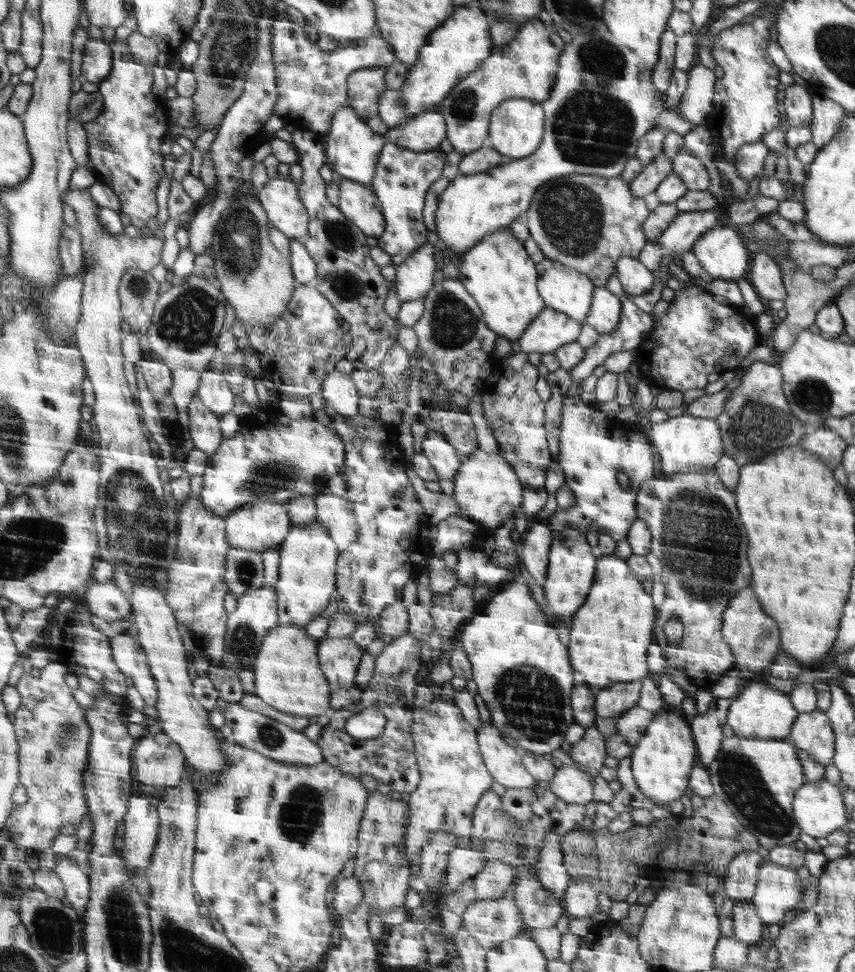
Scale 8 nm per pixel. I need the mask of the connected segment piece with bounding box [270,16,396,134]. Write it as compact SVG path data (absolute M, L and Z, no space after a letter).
M276 16L270 27L275 90L278 94L273 114L282 117L285 126L292 123L296 129L310 129L327 134L333 113L340 106L345 106L339 101L347 99L348 78L361 69L389 68L394 64L396 56L392 46L378 33L346 48L337 48L331 52L322 51L316 43L308 41L302 24L298 17L288 20Z

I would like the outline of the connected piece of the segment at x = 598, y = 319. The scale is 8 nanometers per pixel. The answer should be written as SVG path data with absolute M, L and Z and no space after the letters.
M595 287L590 314L584 320L600 335L610 334L621 318L621 299L606 287Z

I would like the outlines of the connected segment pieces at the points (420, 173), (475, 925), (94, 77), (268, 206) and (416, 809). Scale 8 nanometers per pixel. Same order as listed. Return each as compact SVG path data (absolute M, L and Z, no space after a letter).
M386 142L370 184L386 218L386 230L377 237L378 248L382 248L391 256L401 254L406 257L417 252L418 248L428 240L430 232L423 222L425 196L430 186L443 176L445 158L446 153L439 148L412 151L401 148L395 143Z
M512 894L496 900L476 900L461 914L470 936L485 949L512 940L524 928L523 913L512 900Z
M91 39L86 47L83 80L101 84L115 68L114 51L104 39Z
M274 176L256 192L273 228L291 239L304 241L310 227L299 185L288 176Z
M436 698L431 705L413 707L412 724L407 726L409 734L415 744L415 757L419 768L418 786L408 794L410 803L410 837L408 837L409 853L418 855L423 848L432 842L434 838L443 834L455 837L455 847L470 847L473 844L471 835L472 817L479 800L486 792L491 790L495 779L487 769L483 760L482 752L479 750L474 727L466 722L460 714L460 708L455 703Z

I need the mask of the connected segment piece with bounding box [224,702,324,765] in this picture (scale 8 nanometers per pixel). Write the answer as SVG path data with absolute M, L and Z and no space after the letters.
M239 702L230 703L224 710L226 723L233 729L233 736L238 743L246 745L249 749L260 751L262 755L275 761L282 761L292 765L314 765L324 760L323 749L319 744L300 732L285 725L281 721L273 720L270 716L252 712L244 708Z

